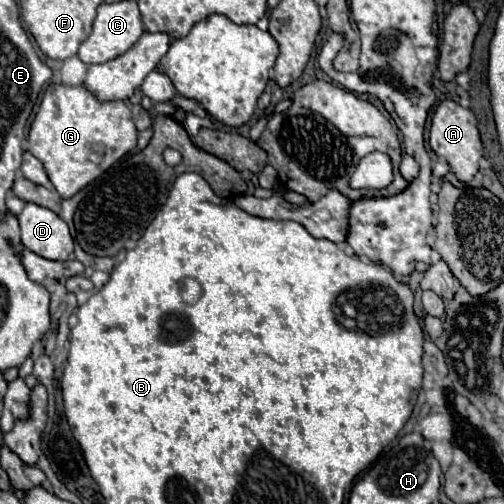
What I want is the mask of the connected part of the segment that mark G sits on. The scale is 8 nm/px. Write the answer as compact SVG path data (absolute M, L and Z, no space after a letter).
M48 85L40 109L30 125L30 153L42 161L48 179L62 199L74 197L82 187L98 179L120 157L136 147L136 127L124 101L100 103L86 87Z

